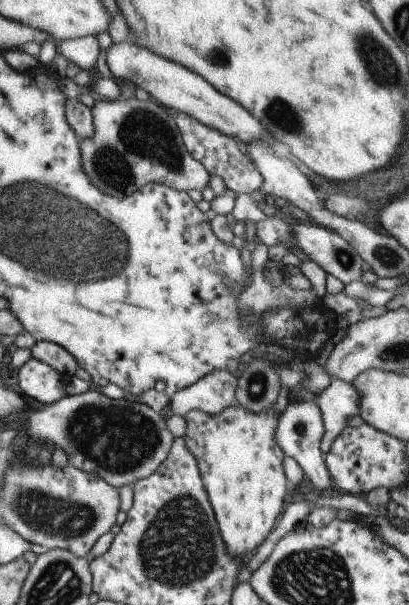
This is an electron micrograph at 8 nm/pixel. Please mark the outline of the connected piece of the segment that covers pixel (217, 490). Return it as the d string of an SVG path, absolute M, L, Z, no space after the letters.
M234 403L223 412L209 416L201 410L191 410L183 417L187 422L184 434L187 450L199 462L199 474L213 507L219 532L227 554L249 559L265 542L278 524L288 480L283 471L285 456L275 440L275 428L281 412L271 406L265 412L253 414Z

